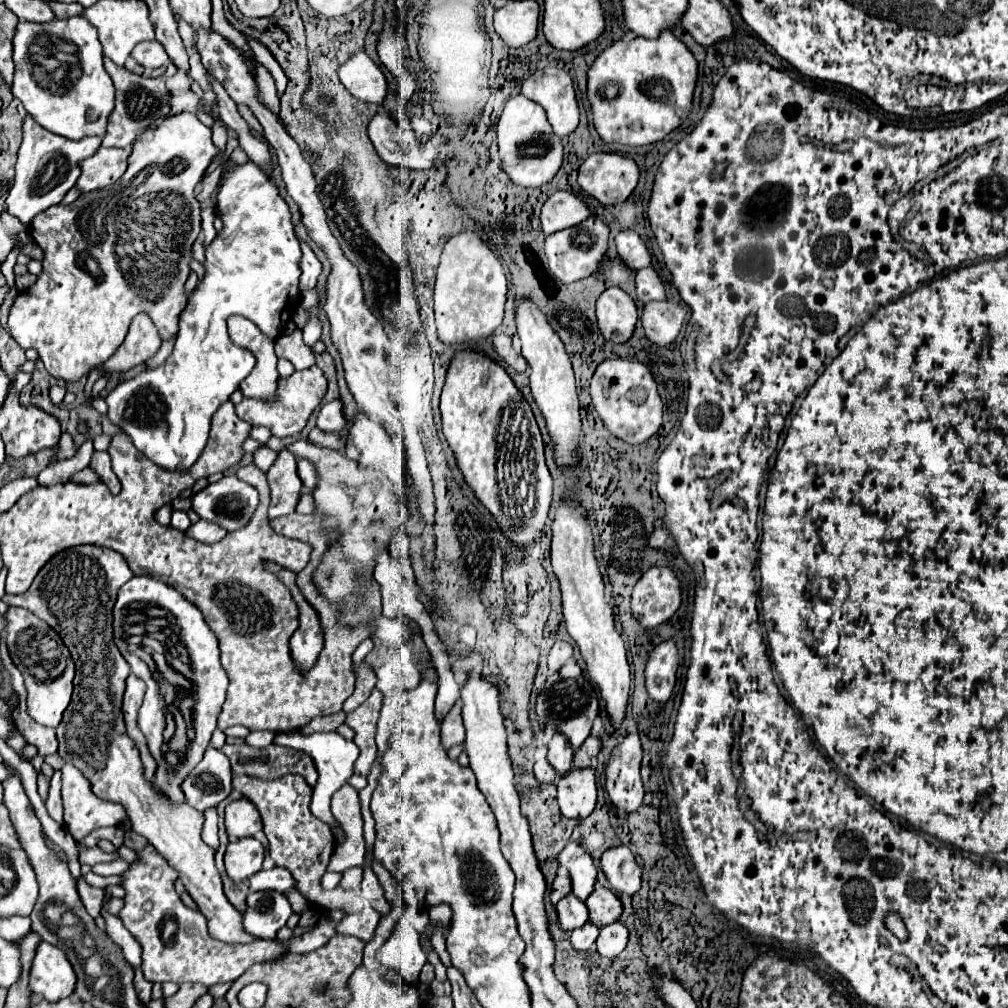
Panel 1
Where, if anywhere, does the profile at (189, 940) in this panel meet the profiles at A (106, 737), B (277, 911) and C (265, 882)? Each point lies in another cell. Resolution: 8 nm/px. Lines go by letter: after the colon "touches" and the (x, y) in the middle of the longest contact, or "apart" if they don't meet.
A: touches (219, 939)
B: touches (267, 940)
C: apart

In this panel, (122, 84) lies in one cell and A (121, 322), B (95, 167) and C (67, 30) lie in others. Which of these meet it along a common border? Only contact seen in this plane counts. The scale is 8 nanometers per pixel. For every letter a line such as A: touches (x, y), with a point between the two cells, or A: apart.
A: touches (162, 117)
B: touches (113, 147)
C: touches (113, 97)

